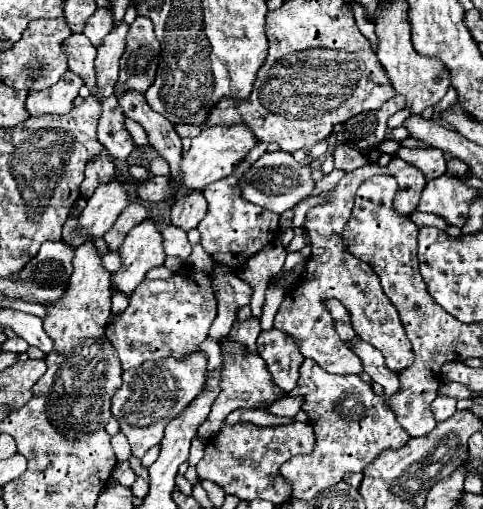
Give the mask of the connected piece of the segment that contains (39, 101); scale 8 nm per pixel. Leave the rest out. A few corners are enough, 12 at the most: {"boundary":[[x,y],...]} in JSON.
{"boundary":[[67,71],[57,85],[31,91],[29,117],[69,113],[83,79]]}

